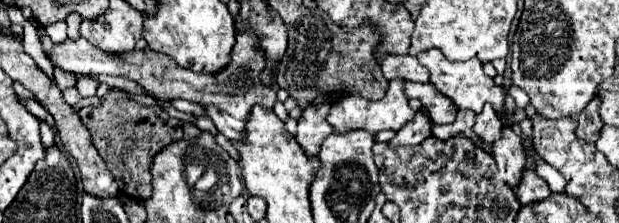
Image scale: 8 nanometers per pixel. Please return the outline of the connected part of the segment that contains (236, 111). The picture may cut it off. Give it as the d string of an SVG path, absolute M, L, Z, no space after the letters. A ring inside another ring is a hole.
M239 34L237 42L231 50L229 64L219 70L217 74L201 74L193 72L189 68L183 68L181 64L173 62L173 58L167 58L167 54L155 52L151 48L143 50L131 50L127 54L109 54L105 50L97 50L91 42L85 38L79 40L65 40L59 46L53 46L51 50L51 62L53 66L61 66L67 72L75 72L77 76L85 74L107 74L107 76L123 76L139 84L147 94L161 98L161 100L175 100L183 98L189 102L195 102L203 108L217 106L219 110L231 114L237 120L247 120L251 108L255 104L273 108L275 104L275 90L271 86L261 86L261 70L265 70L265 54L261 48L257 48L257 38L253 34Z

